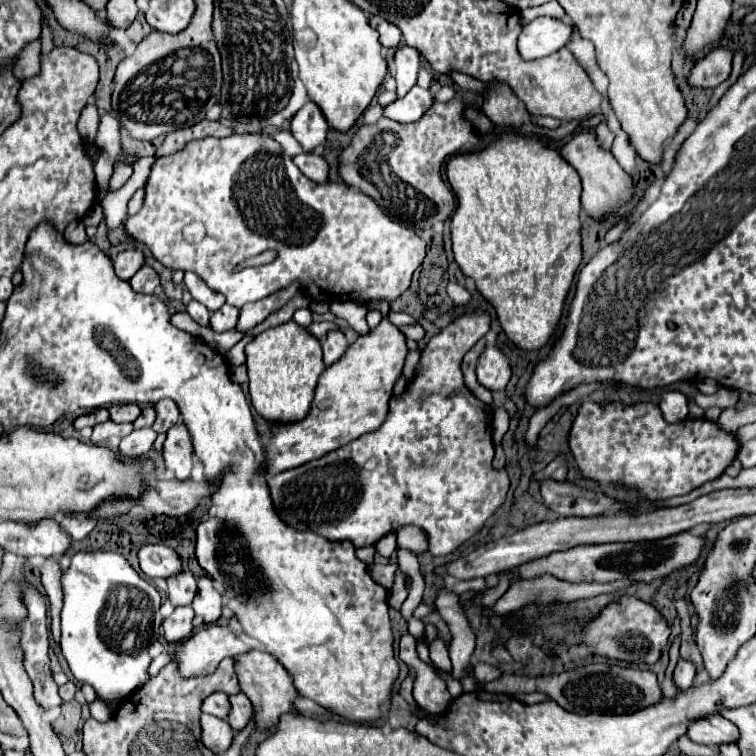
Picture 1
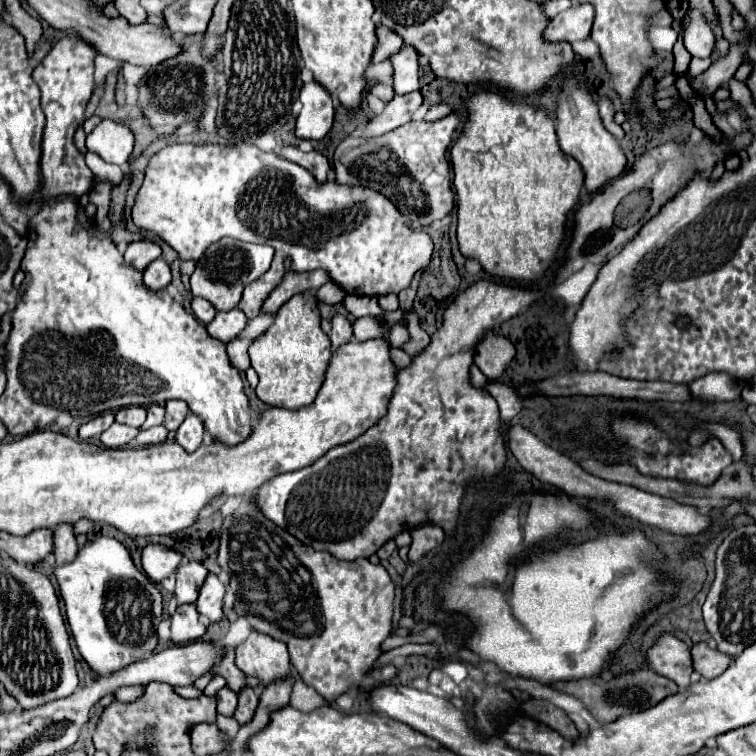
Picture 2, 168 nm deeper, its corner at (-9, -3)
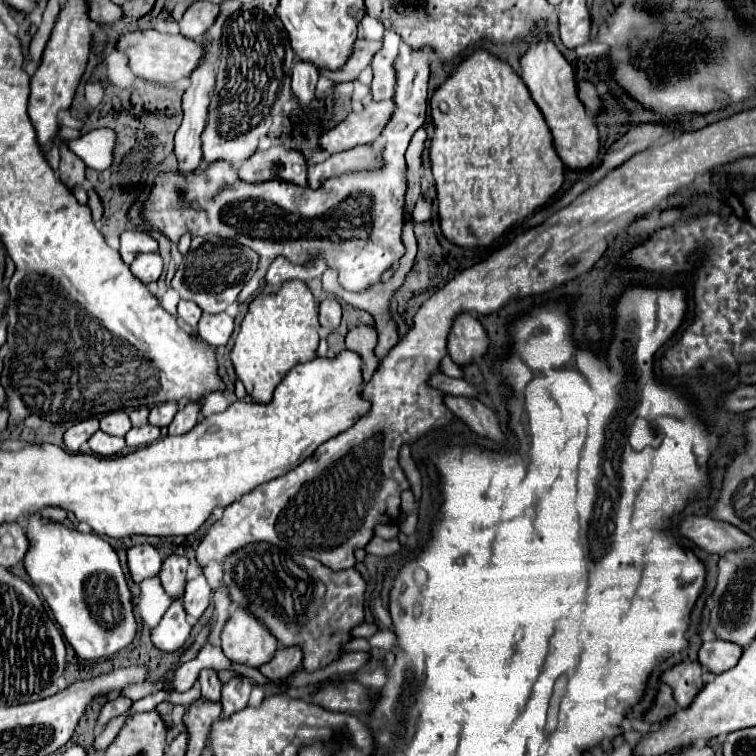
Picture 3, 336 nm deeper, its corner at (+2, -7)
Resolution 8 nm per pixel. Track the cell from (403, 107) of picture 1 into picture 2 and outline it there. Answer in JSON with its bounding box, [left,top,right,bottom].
[364,90,424,136]

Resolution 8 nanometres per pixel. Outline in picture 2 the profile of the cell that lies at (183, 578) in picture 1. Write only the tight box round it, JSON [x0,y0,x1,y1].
[176,562,208,604]

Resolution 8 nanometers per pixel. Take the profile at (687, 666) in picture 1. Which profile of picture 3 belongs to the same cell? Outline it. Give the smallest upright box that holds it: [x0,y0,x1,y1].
[699,640,743,674]

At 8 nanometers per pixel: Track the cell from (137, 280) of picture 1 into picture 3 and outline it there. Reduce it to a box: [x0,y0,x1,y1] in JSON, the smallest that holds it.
[131,252,163,284]

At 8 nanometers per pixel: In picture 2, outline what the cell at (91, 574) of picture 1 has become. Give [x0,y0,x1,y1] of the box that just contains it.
[54,536,162,676]

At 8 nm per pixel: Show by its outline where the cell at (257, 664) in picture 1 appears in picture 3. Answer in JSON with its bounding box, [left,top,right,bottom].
[221,606,279,668]

